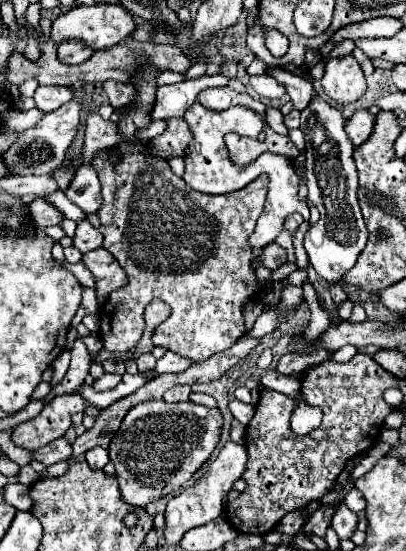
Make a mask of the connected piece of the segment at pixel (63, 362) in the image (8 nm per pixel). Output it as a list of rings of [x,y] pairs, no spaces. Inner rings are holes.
[[[65,349],[65,351],[53,361],[53,379],[51,379],[51,385],[57,385],[57,383],[63,379],[63,375],[67,373],[67,369],[69,369],[69,351]]]

